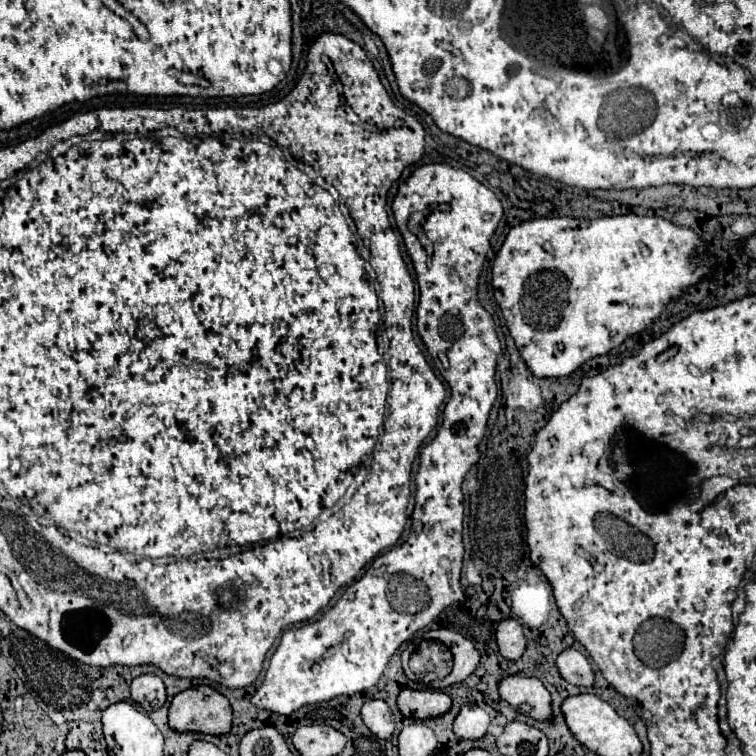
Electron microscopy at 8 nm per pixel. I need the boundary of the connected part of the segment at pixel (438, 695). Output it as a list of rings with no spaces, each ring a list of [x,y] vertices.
[[[404,688],[398,696],[398,710],[406,718],[418,718],[418,720],[436,718],[436,716],[446,714],[450,706],[452,706],[450,696],[438,690]]]

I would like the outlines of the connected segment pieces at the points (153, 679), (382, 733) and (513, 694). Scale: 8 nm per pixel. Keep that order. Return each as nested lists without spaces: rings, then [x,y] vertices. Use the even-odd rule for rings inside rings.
[[[154,674],[138,676],[130,686],[130,694],[132,694],[132,700],[140,704],[146,712],[154,712],[162,708],[162,704],[166,702],[164,682]]]
[[[366,700],[362,706],[362,720],[372,734],[386,740],[394,732],[394,716],[384,700]]]
[[[510,674],[498,682],[500,696],[512,704],[518,712],[528,714],[536,720],[548,720],[550,710],[550,692],[538,678],[528,678],[522,674]]]

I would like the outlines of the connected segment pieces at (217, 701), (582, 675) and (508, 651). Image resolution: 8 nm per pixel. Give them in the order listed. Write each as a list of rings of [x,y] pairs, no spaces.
[[[194,686],[172,698],[168,724],[176,732],[222,736],[232,728],[232,708],[230,702],[214,688]]]
[[[566,648],[556,658],[556,668],[560,676],[574,684],[574,686],[592,686],[594,684],[594,672],[586,660],[586,656],[574,648]]]
[[[506,618],[496,626],[496,642],[500,654],[508,660],[520,658],[526,650],[526,638],[522,626],[514,618]]]

